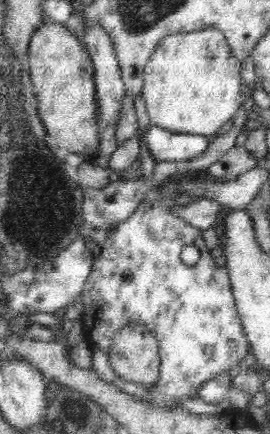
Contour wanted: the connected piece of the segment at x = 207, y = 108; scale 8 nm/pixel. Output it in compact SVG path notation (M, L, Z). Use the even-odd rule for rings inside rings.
M207 27L195 32L176 33L163 38L157 50L149 58L144 71L142 91L145 107L150 116L150 124L176 133L215 135L216 132L234 117L235 112L249 97L250 87L241 79L242 60L233 57L231 48L221 30Z

